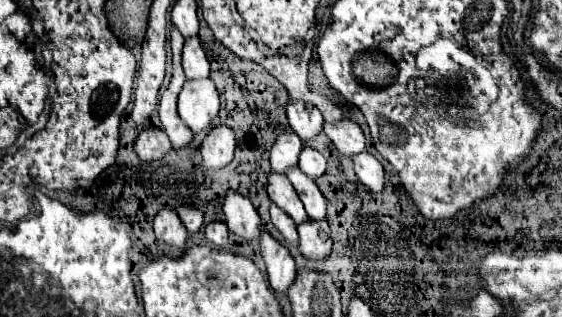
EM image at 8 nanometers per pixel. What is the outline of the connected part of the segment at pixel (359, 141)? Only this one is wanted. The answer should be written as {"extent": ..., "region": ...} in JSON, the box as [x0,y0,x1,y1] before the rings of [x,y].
{"extent":[323,120,367,158],"region":[[[341,120],[341,122],[325,122],[323,132],[329,136],[329,140],[335,144],[339,156],[353,158],[359,152],[367,152],[365,136],[353,120]]]}

